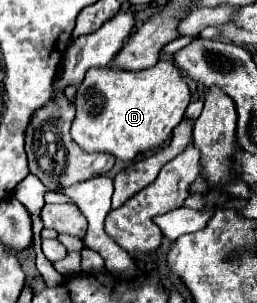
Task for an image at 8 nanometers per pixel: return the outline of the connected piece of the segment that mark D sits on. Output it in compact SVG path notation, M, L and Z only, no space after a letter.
M159 61L145 71L115 69L113 65L89 69L75 93L77 115L71 127L73 141L89 153L111 153L117 161L127 163L147 149L161 147L181 123L189 103L189 85L171 61Z

